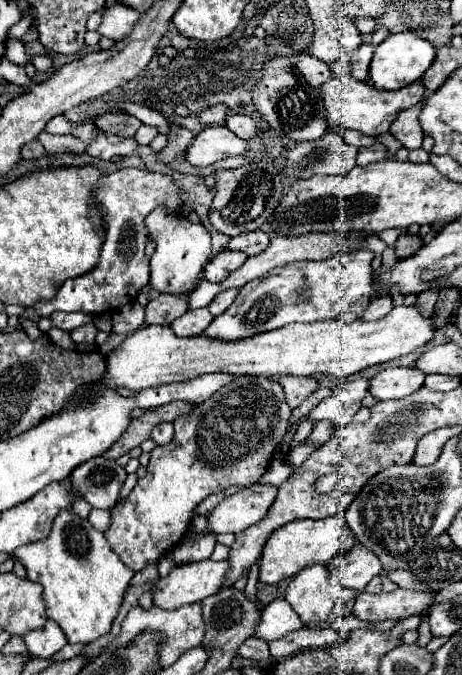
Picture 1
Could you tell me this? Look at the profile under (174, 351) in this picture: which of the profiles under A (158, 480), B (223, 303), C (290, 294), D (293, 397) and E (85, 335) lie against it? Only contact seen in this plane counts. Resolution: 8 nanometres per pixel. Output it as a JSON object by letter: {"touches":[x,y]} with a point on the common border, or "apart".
{"A":{"touches":[256,374]},"B":"apart","C":{"touches":[267,331]},"D":{"touches":[298,375]},"E":"apart"}

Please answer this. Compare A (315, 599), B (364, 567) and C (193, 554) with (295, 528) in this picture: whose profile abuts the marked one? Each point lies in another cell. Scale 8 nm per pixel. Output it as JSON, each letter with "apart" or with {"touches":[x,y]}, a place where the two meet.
{"A":{"touches":[307,567]},"B":{"touches":[340,554]},"C":"apart"}

